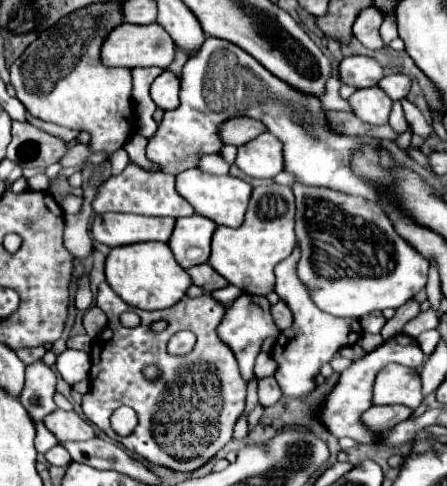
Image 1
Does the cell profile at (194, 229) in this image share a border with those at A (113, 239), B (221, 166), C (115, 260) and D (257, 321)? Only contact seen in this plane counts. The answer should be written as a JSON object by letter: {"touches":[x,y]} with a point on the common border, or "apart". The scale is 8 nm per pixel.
{"A":{"touches":[172,230]},"B":"apart","C":{"touches":[174,258]},"D":"apart"}

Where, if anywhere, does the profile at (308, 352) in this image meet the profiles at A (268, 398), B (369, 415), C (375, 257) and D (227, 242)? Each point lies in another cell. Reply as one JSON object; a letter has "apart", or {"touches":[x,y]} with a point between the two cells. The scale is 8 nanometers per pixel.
{"A":{"touches":[278,384]},"B":"apart","C":{"touches":[309,293]},"D":{"touches":[276,266]}}

